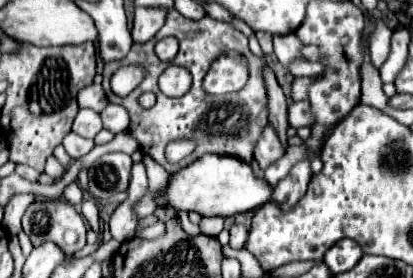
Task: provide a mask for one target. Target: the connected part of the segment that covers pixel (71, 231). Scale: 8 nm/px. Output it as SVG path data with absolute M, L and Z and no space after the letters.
M35 198L35 202L27 208L27 212L23 214L23 230L25 234L29 234L31 244L37 248L45 242L53 242L57 244L63 254L73 254L77 250L81 250L85 246L85 222L83 216L77 214L77 210L63 200L45 200L45 198Z

